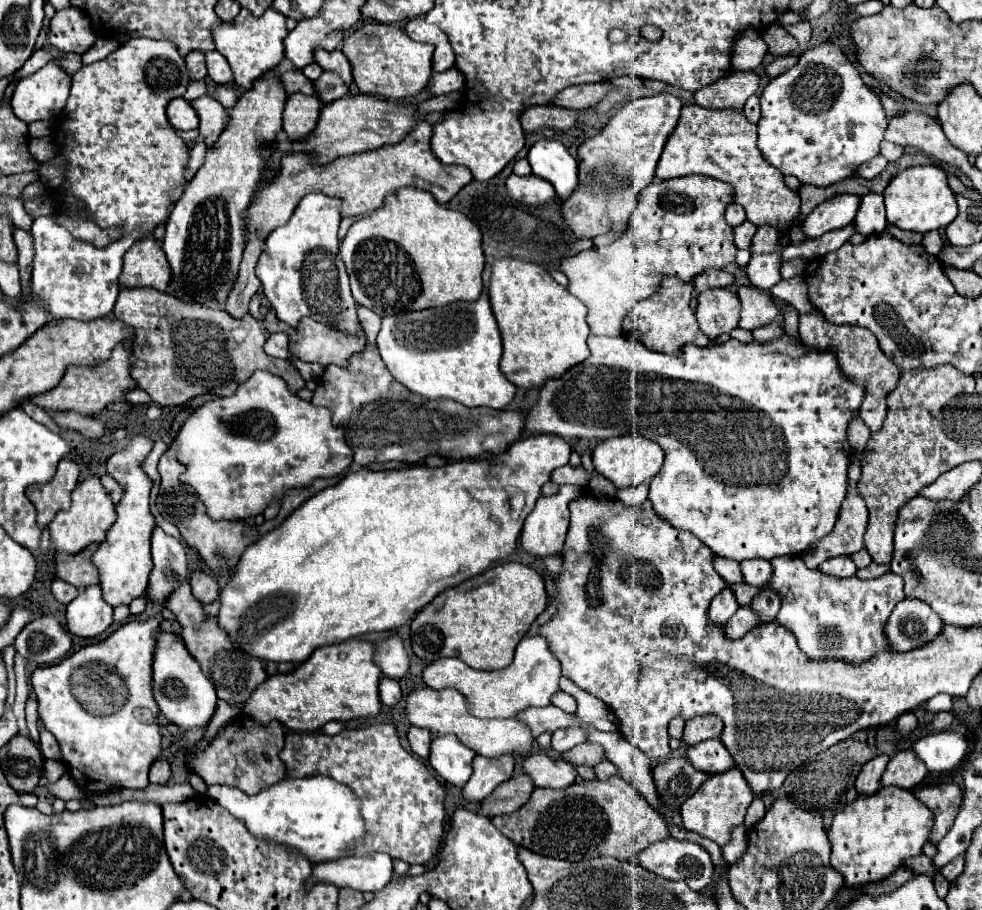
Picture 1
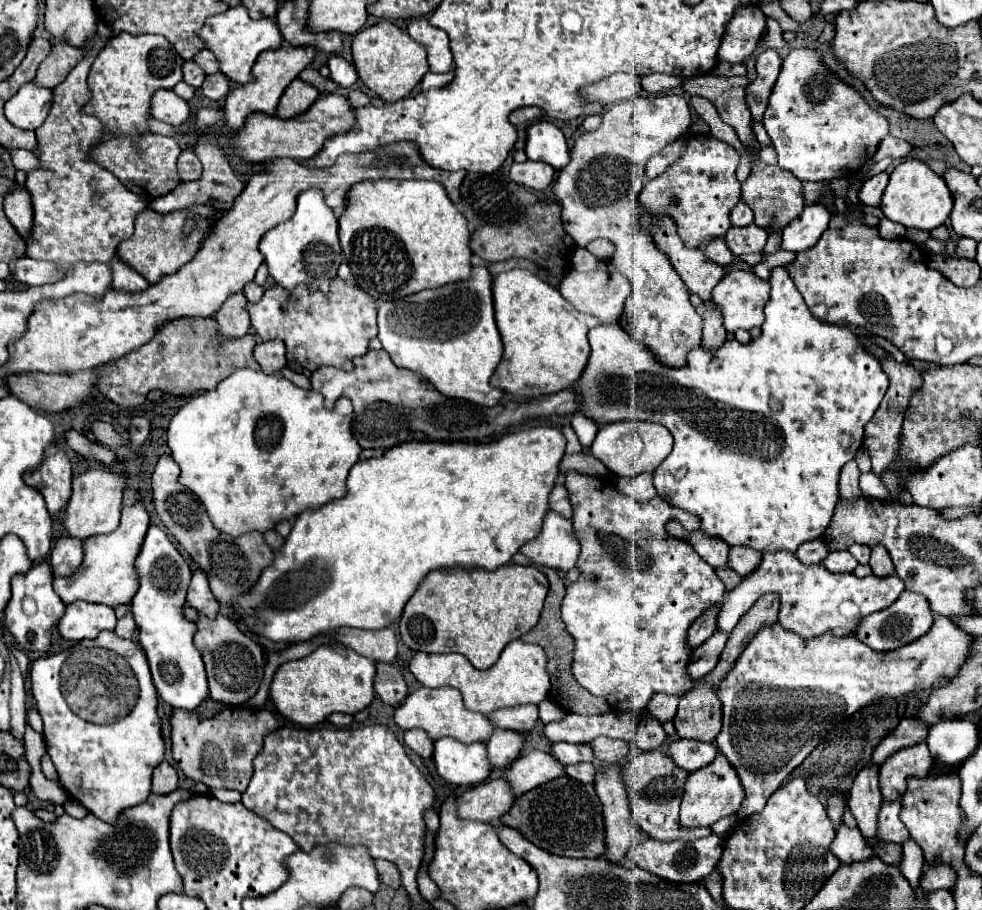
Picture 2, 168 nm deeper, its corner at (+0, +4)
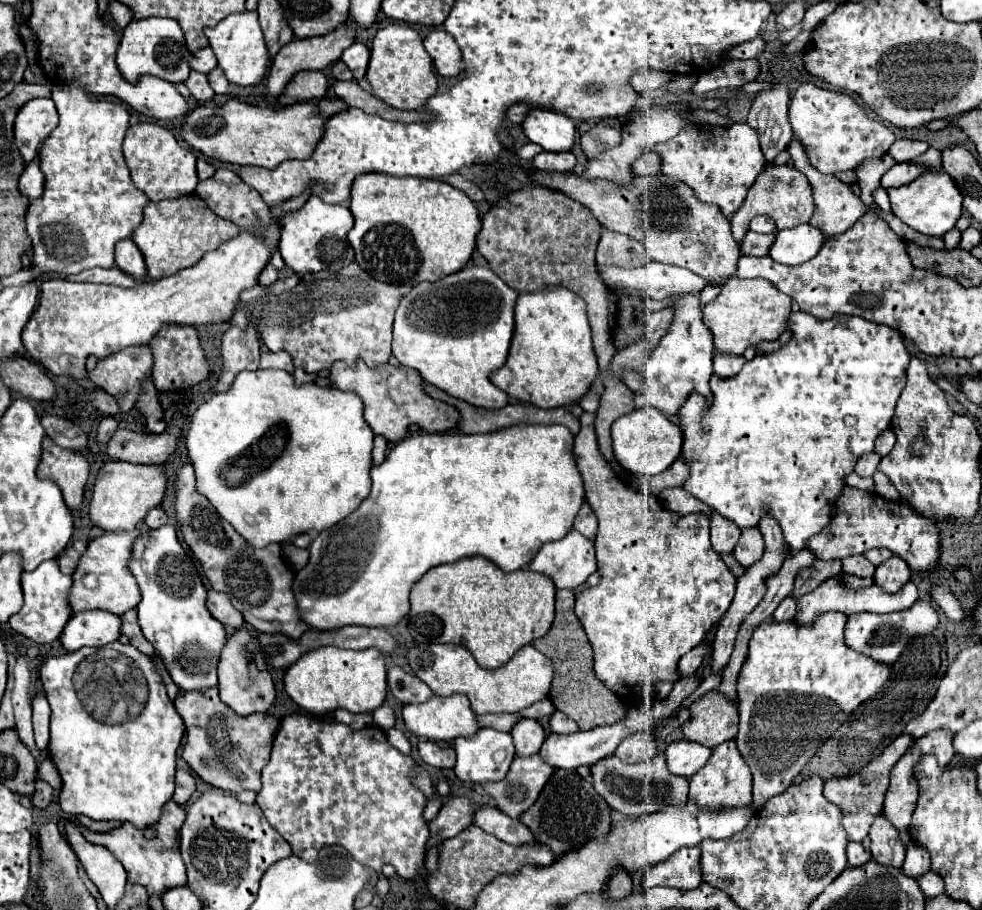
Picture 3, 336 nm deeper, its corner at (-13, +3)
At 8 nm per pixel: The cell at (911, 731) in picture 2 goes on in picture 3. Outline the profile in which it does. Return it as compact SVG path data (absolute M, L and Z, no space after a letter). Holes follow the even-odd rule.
M900 735L896 737L876 759L872 759L864 769L860 769L854 775L848 777L832 777L826 781L824 785L824 797L832 803L836 803L842 809L842 825L850 837L850 841L862 841L868 831L870 825L874 823L874 819L882 813L882 805L884 805L884 795L890 783L890 769L896 765L896 761L912 747L912 737L908 735Z

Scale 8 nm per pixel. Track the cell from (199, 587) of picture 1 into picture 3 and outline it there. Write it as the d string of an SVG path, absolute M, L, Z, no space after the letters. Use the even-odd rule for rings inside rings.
M214 589L208 591L208 611L212 613L214 619L218 619L224 625L232 625L232 627L242 627L244 625L244 617L240 611L236 611L232 607L232 603L228 603L228 597L224 597L222 593L216 593Z

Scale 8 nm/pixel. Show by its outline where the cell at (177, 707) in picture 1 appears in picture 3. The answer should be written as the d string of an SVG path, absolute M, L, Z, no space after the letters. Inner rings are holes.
M164 525L156 531L142 533L132 545L132 561L128 561L142 599L136 607L138 625L144 637L154 645L156 655L164 661L174 683L184 691L202 691L218 685L216 667L222 647L226 645L226 631L206 609L206 589L198 571L182 549L176 529Z

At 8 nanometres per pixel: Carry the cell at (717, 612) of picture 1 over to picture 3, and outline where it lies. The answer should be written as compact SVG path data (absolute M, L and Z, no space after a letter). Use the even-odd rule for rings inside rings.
M702 643L698 649L688 651L688 653L680 659L680 663L678 663L678 675L680 675L680 677L692 677L692 675L696 673L696 669L700 667L706 651L708 651L708 649L706 649L706 643Z

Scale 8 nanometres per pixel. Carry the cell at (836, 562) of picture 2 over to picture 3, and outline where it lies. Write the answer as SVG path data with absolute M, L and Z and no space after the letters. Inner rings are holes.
M864 555L846 557L846 559L842 559L842 563L844 563L842 571L850 573L850 575L856 575L856 577L872 577L874 569L876 569Z

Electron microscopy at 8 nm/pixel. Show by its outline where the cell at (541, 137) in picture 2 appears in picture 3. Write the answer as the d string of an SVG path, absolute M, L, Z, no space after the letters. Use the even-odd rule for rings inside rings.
M530 109L528 117L522 121L524 135L540 145L546 151L570 151L574 143L574 123L570 117L548 111L548 109Z

